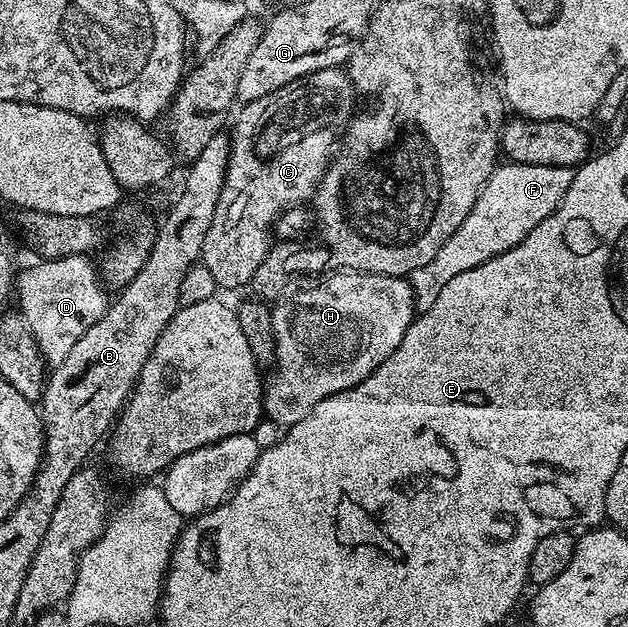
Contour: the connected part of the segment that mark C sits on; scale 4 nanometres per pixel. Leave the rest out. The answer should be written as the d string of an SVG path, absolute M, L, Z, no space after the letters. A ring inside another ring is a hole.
M340 67L320 68L271 94L263 94L263 98L250 100L242 107L245 109L238 114L237 125L231 131L223 194L219 194L219 206L215 206L215 218L211 218L211 230L207 230L207 238L203 238L201 251L200 263L211 270L211 278L215 278L218 289L245 288L267 256L271 233L281 217L290 208L304 205L317 195L317 185L334 159L343 133L354 119L353 96L355 89L348 71Z

